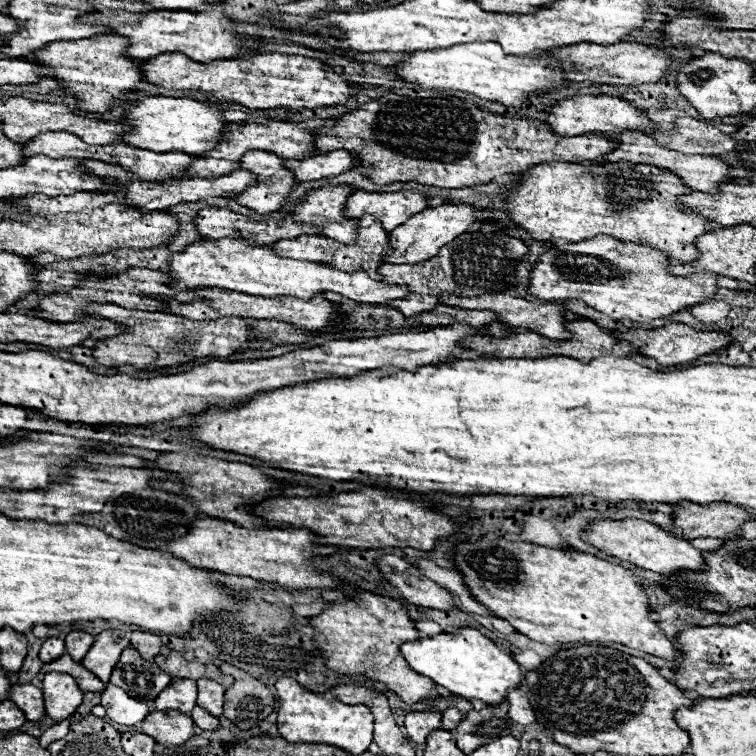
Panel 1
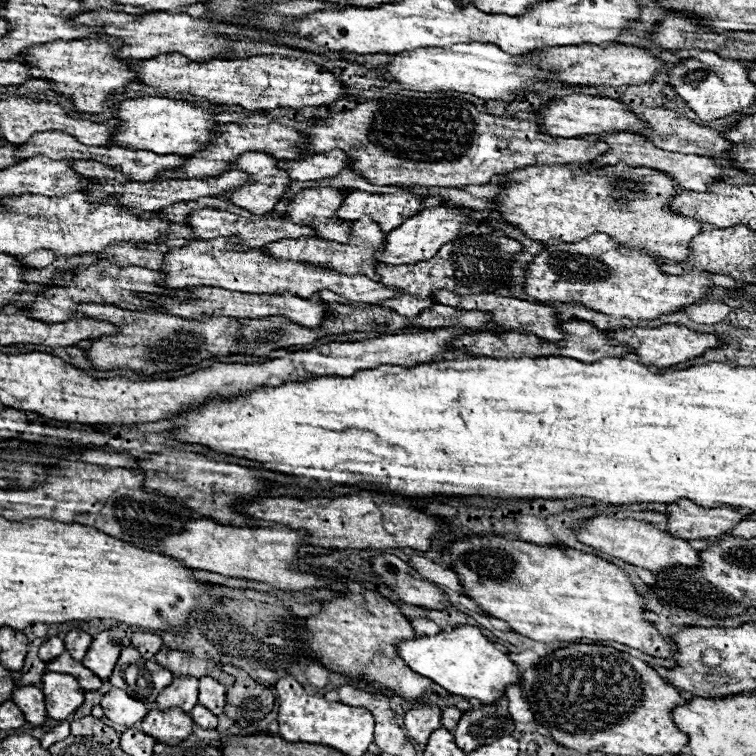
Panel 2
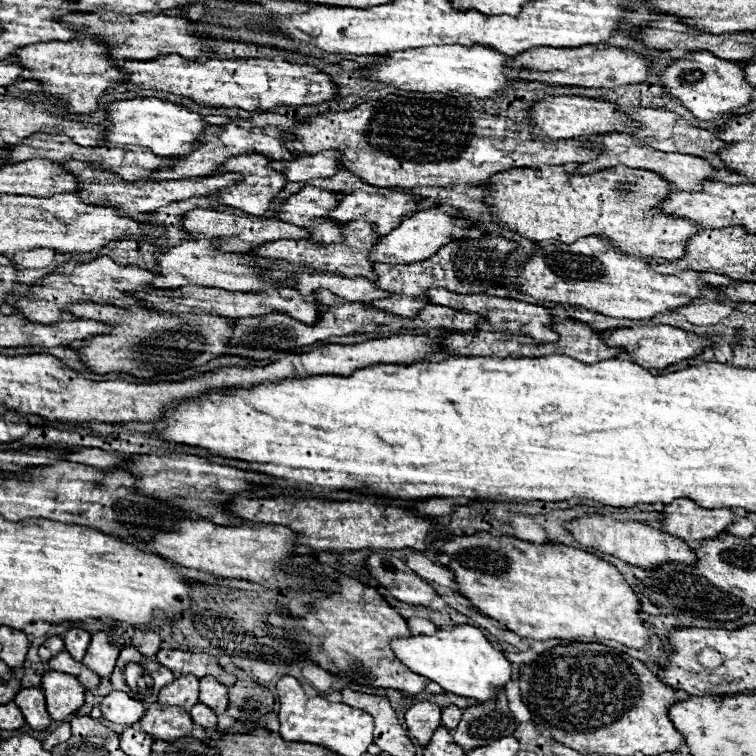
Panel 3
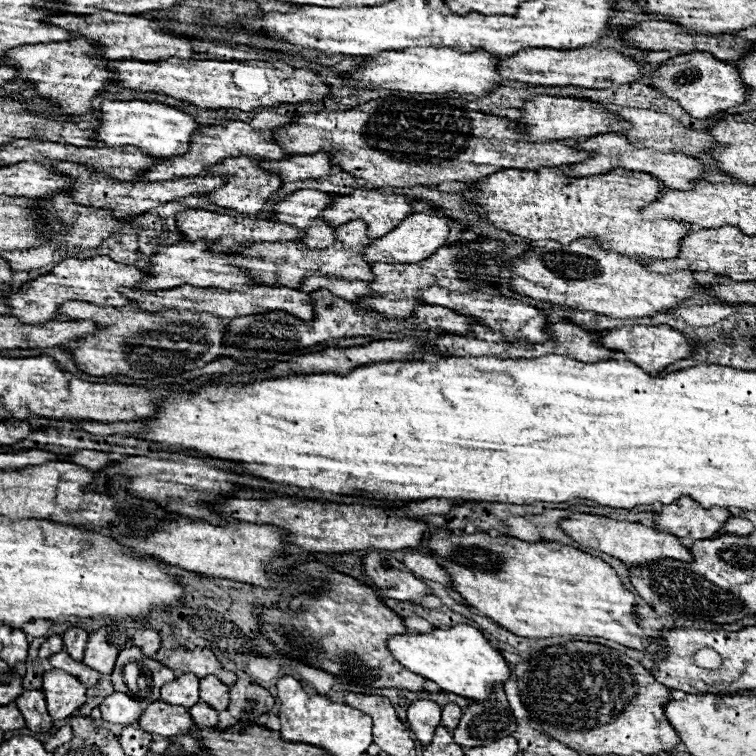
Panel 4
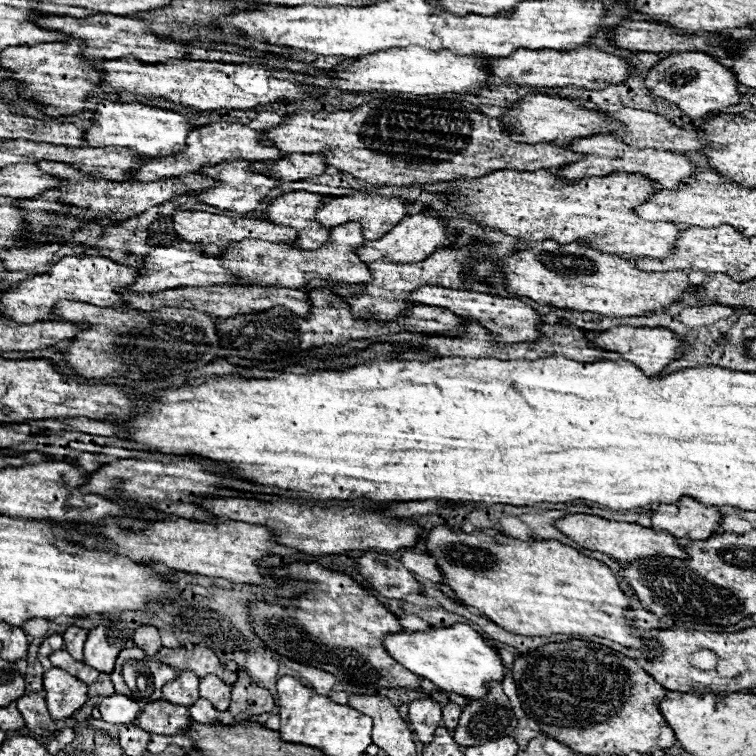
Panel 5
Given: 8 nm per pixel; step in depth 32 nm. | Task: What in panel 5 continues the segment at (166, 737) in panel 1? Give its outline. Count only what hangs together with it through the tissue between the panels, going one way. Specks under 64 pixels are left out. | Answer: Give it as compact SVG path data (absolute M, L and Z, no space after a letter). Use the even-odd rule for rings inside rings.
M166 700L150 702L142 708L136 716L134 724L146 732L176 736L182 734L190 726L190 712L188 708L178 708L178 704L166 704Z

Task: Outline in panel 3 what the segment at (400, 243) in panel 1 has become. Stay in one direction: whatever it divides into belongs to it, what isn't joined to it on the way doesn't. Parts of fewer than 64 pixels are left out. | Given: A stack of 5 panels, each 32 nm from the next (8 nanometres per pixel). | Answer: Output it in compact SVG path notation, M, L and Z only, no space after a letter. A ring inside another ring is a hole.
M442 208L416 212L410 218L406 218L398 228L394 228L390 234L382 236L382 240L378 240L378 244L370 250L370 260L386 264L412 264L418 260L428 260L430 256L434 256L434 252L438 252L438 248L450 242L456 222L458 218L448 216Z

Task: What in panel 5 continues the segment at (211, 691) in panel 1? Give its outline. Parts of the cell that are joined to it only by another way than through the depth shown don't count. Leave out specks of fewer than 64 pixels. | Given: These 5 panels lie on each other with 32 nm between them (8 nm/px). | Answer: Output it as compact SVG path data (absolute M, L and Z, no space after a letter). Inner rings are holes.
M204 676L200 678L200 698L210 700L216 710L226 712L230 704L230 686L218 680L218 676Z

